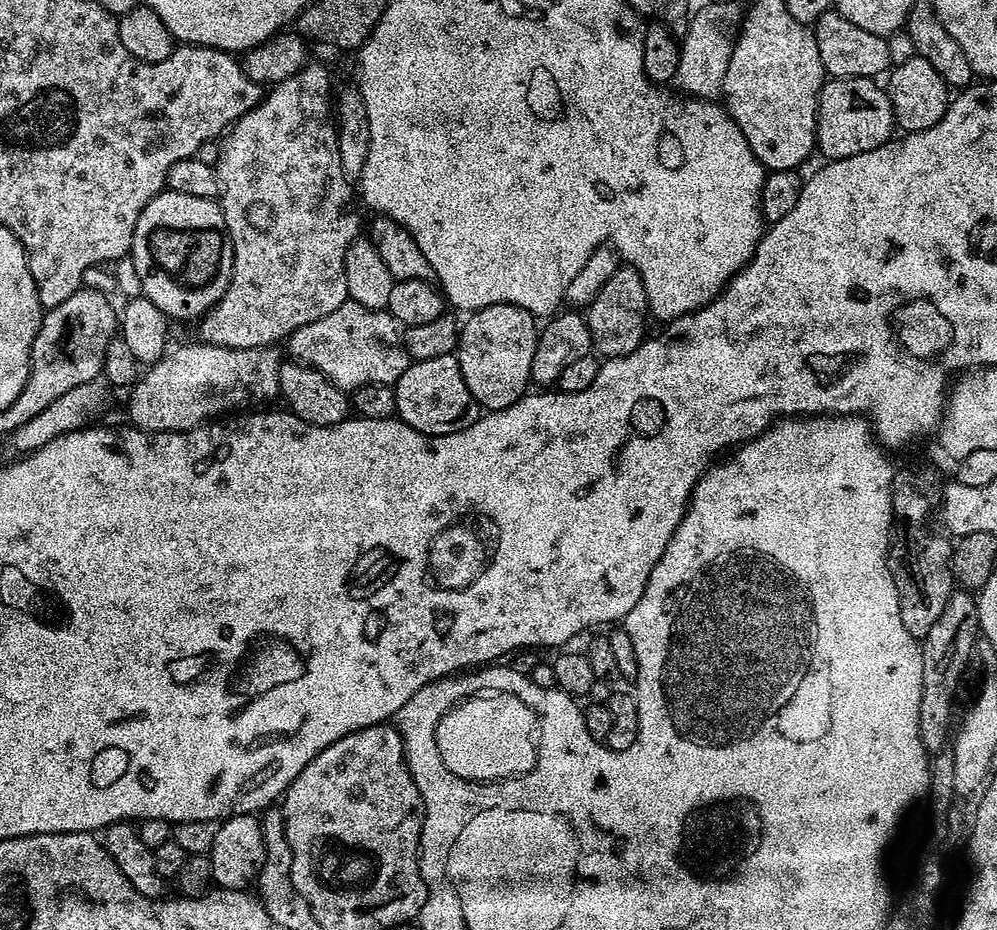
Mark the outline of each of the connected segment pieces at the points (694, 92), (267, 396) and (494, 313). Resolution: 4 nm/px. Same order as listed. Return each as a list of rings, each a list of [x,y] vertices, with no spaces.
[[[708,4],[691,13],[688,29],[682,38],[680,57],[678,58],[677,74],[674,79],[675,86],[681,93],[697,100],[715,101],[724,91],[726,70],[730,66],[733,41],[728,40],[728,32],[724,24],[731,22],[736,15],[741,15],[736,4]]]
[[[195,342],[196,344],[182,344],[178,347],[176,345],[171,347],[166,352],[162,359],[157,360],[155,364],[151,365],[140,377],[139,380],[131,387],[129,391],[130,398],[128,400],[128,414],[131,418],[129,420],[140,431],[145,431],[149,434],[154,432],[185,432],[192,428],[197,428],[206,421],[221,417],[218,416],[224,412],[234,410],[240,406],[246,406],[254,403],[258,406],[260,402],[276,398],[280,393],[280,361],[281,358],[277,347],[269,346],[265,349],[261,348],[230,348],[222,347],[220,344],[206,344],[203,342]]]
[[[495,304],[479,308],[463,321],[460,339],[456,341],[455,357],[462,370],[462,378],[466,378],[466,386],[470,386],[470,394],[474,394],[476,403],[481,409],[497,412],[506,406],[514,406],[529,391],[532,378],[532,362],[538,335],[538,320],[531,312],[513,304]]]

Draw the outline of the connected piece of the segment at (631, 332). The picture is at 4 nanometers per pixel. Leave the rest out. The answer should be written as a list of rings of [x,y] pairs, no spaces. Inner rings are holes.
[[[620,266],[617,269],[586,308],[586,319],[592,335],[592,347],[601,357],[625,356],[646,339],[644,323],[650,320],[650,309],[642,278],[635,268]]]

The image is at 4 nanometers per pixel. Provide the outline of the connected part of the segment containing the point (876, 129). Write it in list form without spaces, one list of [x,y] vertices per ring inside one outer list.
[[[871,76],[866,78],[832,78],[820,91],[820,105],[816,111],[816,148],[828,160],[850,158],[854,154],[866,154],[887,140],[893,139],[894,121],[892,119],[892,103],[887,91],[880,88]]]

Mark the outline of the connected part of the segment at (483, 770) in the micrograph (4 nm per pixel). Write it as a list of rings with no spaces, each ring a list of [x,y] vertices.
[[[507,692],[477,694],[460,701],[438,722],[436,745],[442,762],[463,780],[495,782],[525,776],[536,765],[536,713]]]

